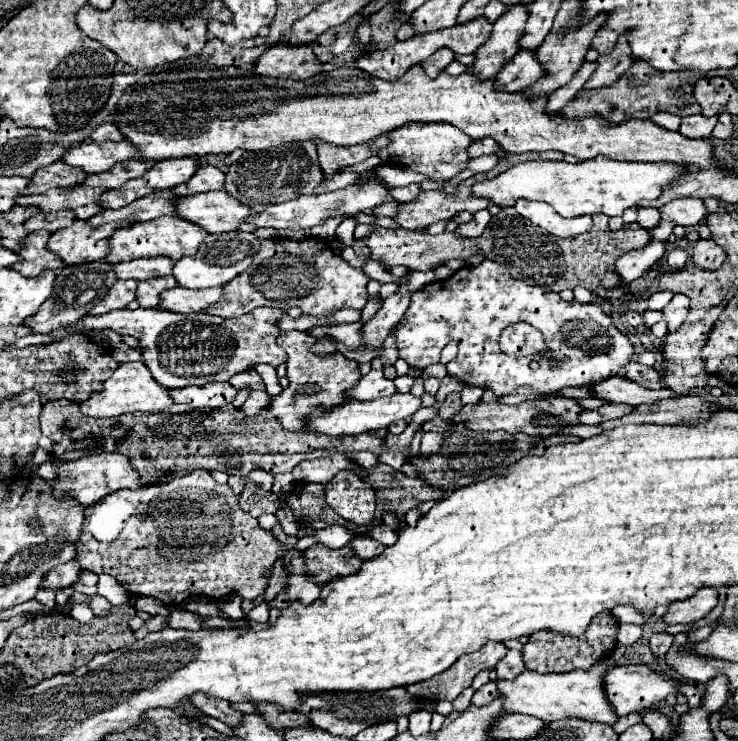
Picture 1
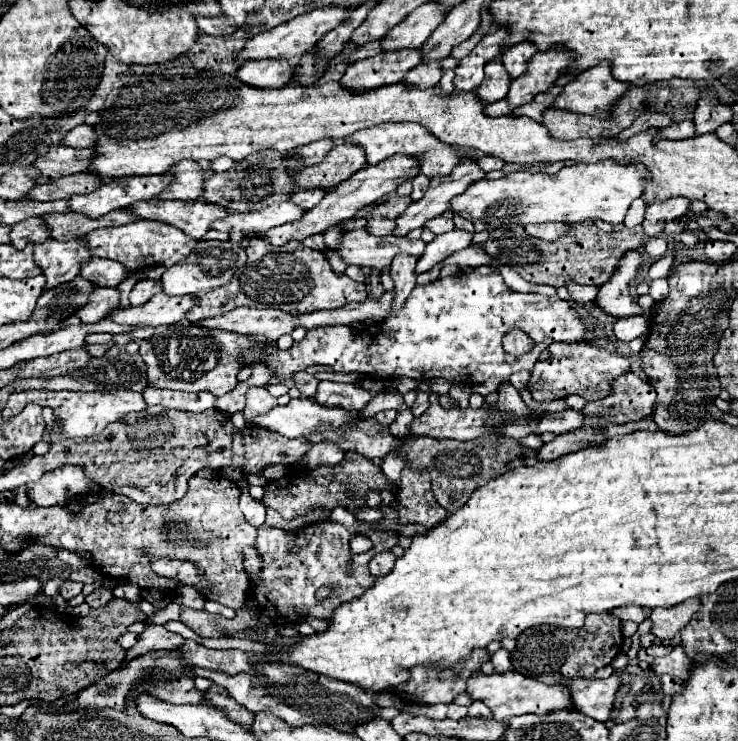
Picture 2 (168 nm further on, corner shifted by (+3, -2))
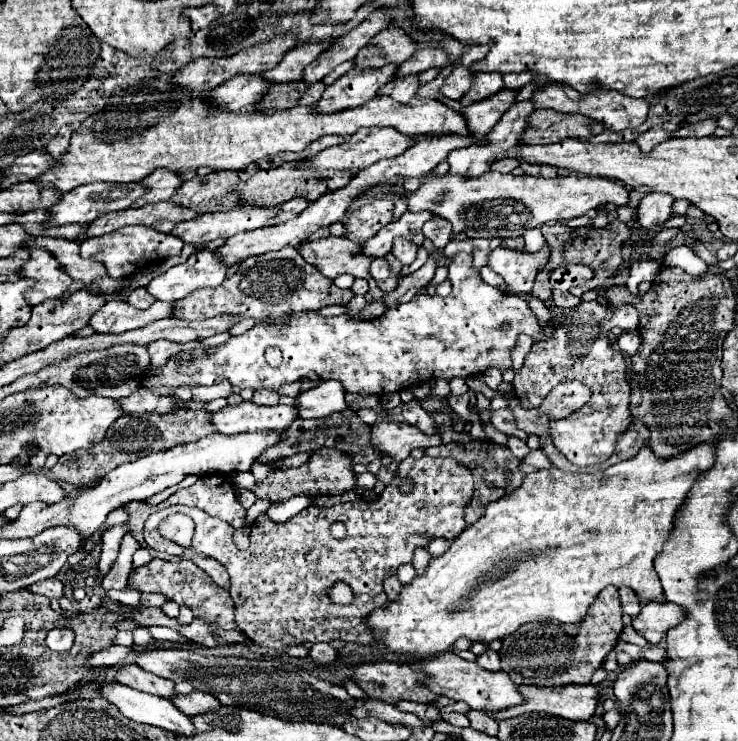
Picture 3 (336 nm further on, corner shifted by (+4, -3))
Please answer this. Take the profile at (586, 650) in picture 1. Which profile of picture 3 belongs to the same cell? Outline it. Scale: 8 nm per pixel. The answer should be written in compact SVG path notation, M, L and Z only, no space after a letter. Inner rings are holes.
M604 588L592 602L580 624L560 624L556 620L522 624L514 634L502 638L500 666L512 678L514 684L534 686L566 686L566 684L590 684L594 670L602 666L602 660L614 650L622 632L622 606L618 588Z

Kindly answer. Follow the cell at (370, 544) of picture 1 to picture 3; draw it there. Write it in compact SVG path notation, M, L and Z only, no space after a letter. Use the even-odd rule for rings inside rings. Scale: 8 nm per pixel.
M394 574L388 576L388 580L384 582L384 590L386 590L386 594L388 594L390 600L398 600L396 594L400 594L400 590L402 590L402 584L400 584L398 576L394 576Z

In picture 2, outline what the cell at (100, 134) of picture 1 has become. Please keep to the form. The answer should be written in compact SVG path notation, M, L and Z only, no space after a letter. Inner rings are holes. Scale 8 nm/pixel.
M87 123L71 129L63 139L63 145L69 145L69 147L95 147L95 143L97 143L95 127Z

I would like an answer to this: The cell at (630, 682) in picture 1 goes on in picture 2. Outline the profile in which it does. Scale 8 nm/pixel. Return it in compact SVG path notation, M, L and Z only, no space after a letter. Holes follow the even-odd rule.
M613 673L607 679L577 679L567 681L573 697L573 707L587 717L597 721L609 721L613 713L613 703L621 687L619 673Z

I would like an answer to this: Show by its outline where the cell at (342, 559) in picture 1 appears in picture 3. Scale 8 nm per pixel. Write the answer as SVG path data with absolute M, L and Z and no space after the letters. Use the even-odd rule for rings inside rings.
M408 456L404 462L400 462L394 482L386 486L386 490L380 494L378 500L356 500L346 504L334 504L330 508L322 506L308 506L302 512L298 512L288 522L274 522L264 514L260 514L252 526L250 532L250 546L246 550L234 548L232 542L232 526L220 518L212 518L204 514L198 508L190 506L170 506L166 510L154 512L144 526L144 540L148 548L156 552L166 554L182 554L184 546L170 542L160 536L158 524L170 516L170 514L188 514L194 524L196 532L192 538L192 550L204 552L206 556L220 562L228 574L230 574L230 596L236 606L236 622L244 630L244 634L258 646L272 648L276 652L286 652L292 644L304 644L304 642L330 642L330 640L342 640L342 642L356 642L356 644L374 644L372 630L366 624L366 618L372 614L372 610L388 606L388 596L384 594L382 582L384 576L390 572L396 572L398 566L410 564L414 558L414 548L426 548L434 538L456 538L468 524L464 520L464 508L474 498L474 478L470 470L462 464L458 464L454 458L412 458ZM402 478L412 478L414 488L408 494L402 494L398 490L398 482ZM335 521L343 521L347 534L346 538L336 540L330 534L330 524ZM336 582L346 582L352 592L354 600L346 606L338 606L328 598L328 590Z

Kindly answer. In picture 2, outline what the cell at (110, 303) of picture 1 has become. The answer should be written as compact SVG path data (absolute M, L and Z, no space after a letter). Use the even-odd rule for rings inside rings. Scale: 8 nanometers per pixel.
M97 287L93 291L93 297L89 297L89 305L73 313L73 317L65 321L65 327L79 325L79 323L97 323L99 319L107 317L113 309L119 307L119 297L121 293L117 287Z

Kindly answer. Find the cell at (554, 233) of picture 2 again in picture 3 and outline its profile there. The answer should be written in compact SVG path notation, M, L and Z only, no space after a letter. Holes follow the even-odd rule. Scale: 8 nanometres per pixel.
M532 228L532 230L526 230L524 232L524 244L526 244L526 250L528 252L536 252L536 250L540 250L540 246L544 246L544 238L542 238L542 232L538 230L538 228Z

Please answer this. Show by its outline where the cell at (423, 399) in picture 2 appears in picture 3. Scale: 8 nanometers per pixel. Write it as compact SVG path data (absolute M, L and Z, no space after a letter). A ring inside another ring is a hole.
M412 400L412 402L408 402L408 404L402 404L402 416L404 416L404 420L406 420L408 424L420 428L424 434L428 434L428 436L436 434L436 424L434 424L434 420L432 420L430 414L420 406L418 400Z

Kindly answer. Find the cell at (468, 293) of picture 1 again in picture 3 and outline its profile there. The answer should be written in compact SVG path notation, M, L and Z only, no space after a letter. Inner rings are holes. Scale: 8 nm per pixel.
M460 252L452 258L452 264L448 266L448 280L452 282L450 296L440 298L440 296L420 294L420 296L414 296L406 304L398 304L390 308L386 314L374 320L356 320L348 314L322 316L314 310L308 310L308 312L290 316L288 322L258 322L252 330L248 330L242 336L232 336L222 346L214 346L214 348L196 346L194 350L190 350L188 360L182 360L182 354L176 354L158 370L152 370L148 366L142 378L142 386L150 388L156 396L170 396L170 390L178 386L188 386L188 388L212 386L224 380L240 388L278 390L282 384L296 382L312 370L320 376L320 380L338 380L346 392L356 392L360 396L382 396L384 392L386 394L400 392L400 388L408 388L412 384L418 384L420 380L432 382L438 378L444 378L444 380L452 380L456 376L468 378L474 374L482 374L490 366L496 366L504 372L512 366L510 352L520 334L528 334L534 342L552 336L554 324L550 322L546 330L542 332L526 300L522 300L520 296L502 292L480 278L480 272L474 270L472 254ZM268 344L276 344L282 350L282 364L276 368L272 368L264 358L264 350Z

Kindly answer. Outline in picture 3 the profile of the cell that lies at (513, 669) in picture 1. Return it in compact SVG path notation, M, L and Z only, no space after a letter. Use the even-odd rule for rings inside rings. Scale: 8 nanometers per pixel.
M486 650L476 658L476 664L486 670L500 670L500 656L496 650Z

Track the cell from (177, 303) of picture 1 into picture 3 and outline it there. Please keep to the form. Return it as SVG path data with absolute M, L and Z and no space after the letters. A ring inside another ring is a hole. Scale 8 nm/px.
M110 300L110 302L106 302L104 308L100 308L90 318L88 324L98 334L120 334L120 332L128 332L134 328L142 328L156 320L168 318L168 316L172 316L170 312L172 312L170 302L166 304L166 302L156 300L150 308L136 310L134 306L130 306L124 300Z

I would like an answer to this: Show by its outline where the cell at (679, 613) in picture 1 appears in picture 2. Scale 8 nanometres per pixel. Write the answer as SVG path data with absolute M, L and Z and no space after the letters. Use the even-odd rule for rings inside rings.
M689 599L671 609L653 609L649 619L653 621L653 633L661 641L669 641L677 631L681 631L691 617L701 609L699 599Z

